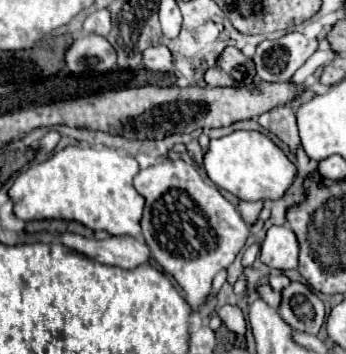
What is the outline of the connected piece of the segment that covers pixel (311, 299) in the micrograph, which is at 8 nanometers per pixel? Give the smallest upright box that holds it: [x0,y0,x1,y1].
[279,281,325,335]

